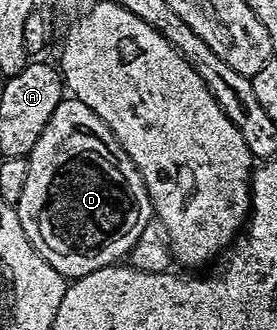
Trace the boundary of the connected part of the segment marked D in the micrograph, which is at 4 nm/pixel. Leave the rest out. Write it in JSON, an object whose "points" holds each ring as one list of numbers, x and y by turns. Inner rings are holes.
{"points":[[64,99,49,115,41,139,27,157,25,187,17,212,21,227,33,247,65,279,84,277,106,265,122,262,141,239,141,231,153,219,147,184,129,155,117,143,113,131,85,103]]}

